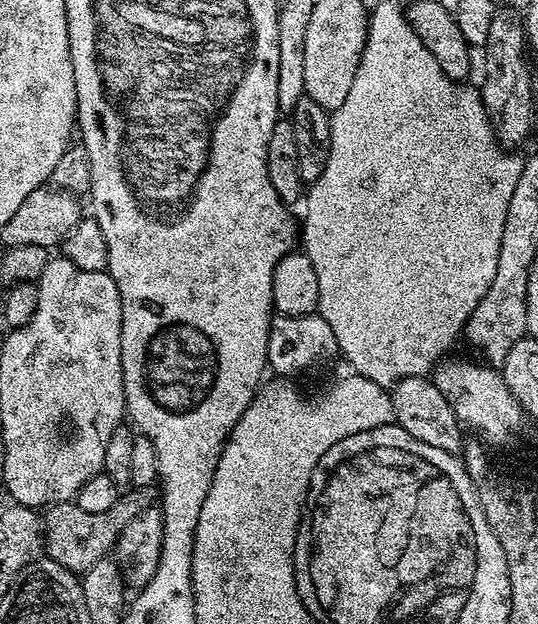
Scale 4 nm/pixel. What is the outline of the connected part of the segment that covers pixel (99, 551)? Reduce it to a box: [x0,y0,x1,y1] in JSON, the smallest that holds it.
[42,485,157,575]

